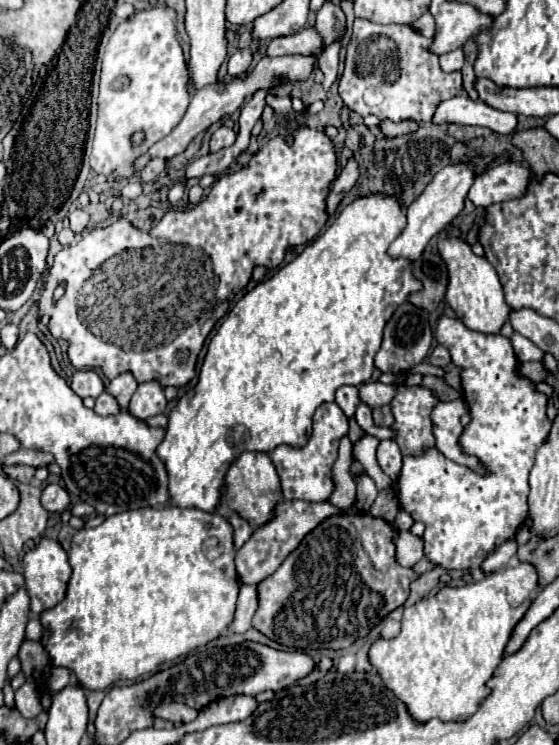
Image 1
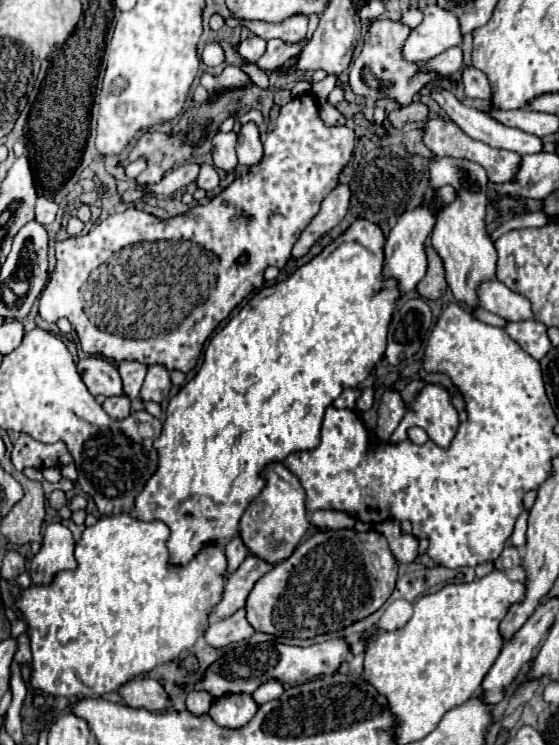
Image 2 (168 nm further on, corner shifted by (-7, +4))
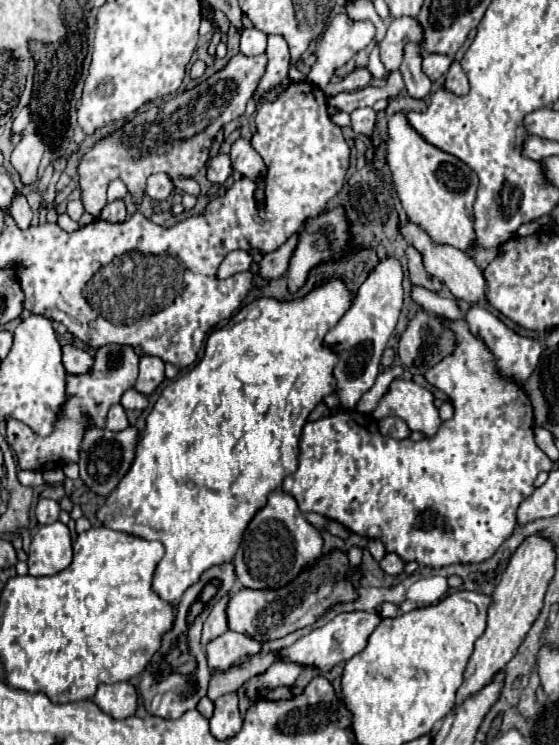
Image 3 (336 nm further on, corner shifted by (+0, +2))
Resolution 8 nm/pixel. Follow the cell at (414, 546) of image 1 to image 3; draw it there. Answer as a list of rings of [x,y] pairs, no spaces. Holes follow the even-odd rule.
[[[394,553],[384,555],[384,559],[380,561],[380,567],[382,567],[382,571],[386,571],[386,573],[392,575],[392,577],[404,573],[404,563],[402,563],[402,559],[400,559],[398,555],[394,555]]]

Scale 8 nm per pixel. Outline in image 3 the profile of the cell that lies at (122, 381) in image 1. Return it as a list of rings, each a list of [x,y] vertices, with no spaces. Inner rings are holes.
[[[104,345],[94,351],[94,365],[84,375],[66,373],[66,391],[68,403],[64,403],[64,411],[60,411],[60,419],[54,423],[54,431],[48,437],[36,435],[28,425],[18,419],[6,421],[6,439],[16,455],[20,469],[32,471],[48,471],[62,469],[68,463],[78,459],[80,443],[84,441],[84,431],[94,423],[96,427],[106,425],[108,409],[120,401],[122,393],[134,387],[138,375],[140,357],[128,345]]]

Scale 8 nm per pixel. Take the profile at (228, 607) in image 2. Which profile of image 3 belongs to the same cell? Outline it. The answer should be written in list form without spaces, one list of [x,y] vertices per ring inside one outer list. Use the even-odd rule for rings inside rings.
[[[228,595],[222,599],[222,601],[218,601],[216,605],[214,605],[214,609],[210,611],[210,615],[208,615],[208,619],[204,621],[204,629],[202,629],[202,647],[206,647],[212,639],[216,639],[216,637],[220,637],[222,633],[226,633],[228,631],[228,623],[226,623],[226,605],[228,605]]]

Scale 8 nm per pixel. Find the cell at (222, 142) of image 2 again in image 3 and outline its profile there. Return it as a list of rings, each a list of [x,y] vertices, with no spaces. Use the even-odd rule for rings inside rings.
[[[218,153],[214,159],[210,159],[210,165],[208,165],[208,181],[210,183],[218,183],[222,185],[232,173],[232,165],[230,165],[230,157],[224,155],[224,153]]]

